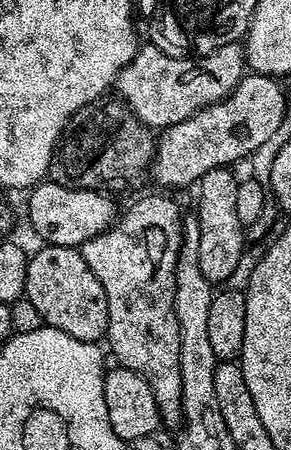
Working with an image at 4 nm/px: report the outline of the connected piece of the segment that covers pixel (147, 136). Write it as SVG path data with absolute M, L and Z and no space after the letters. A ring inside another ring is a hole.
M115 97L107 98L86 103L71 114L71 122L59 134L59 144L51 154L50 182L76 187L78 191L116 193L125 190L134 179L141 178L143 171L145 175L145 168L157 146L156 136L126 103Z

